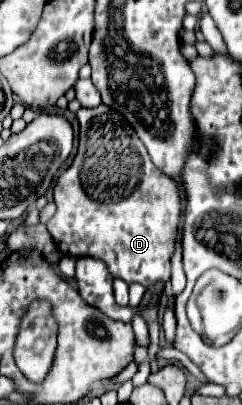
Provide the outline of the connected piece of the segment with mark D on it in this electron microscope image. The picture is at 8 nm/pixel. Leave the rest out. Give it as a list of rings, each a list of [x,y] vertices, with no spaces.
[[[99,104],[95,108],[81,108],[77,112],[77,118],[81,124],[79,152],[53,188],[57,212],[47,222],[47,230],[53,236],[57,250],[71,258],[99,258],[107,264],[113,278],[121,278],[127,284],[137,282],[145,288],[157,282],[165,284],[171,274],[173,238],[181,220],[177,184],[159,168],[155,168],[133,126],[119,112],[111,110],[105,104]]]

